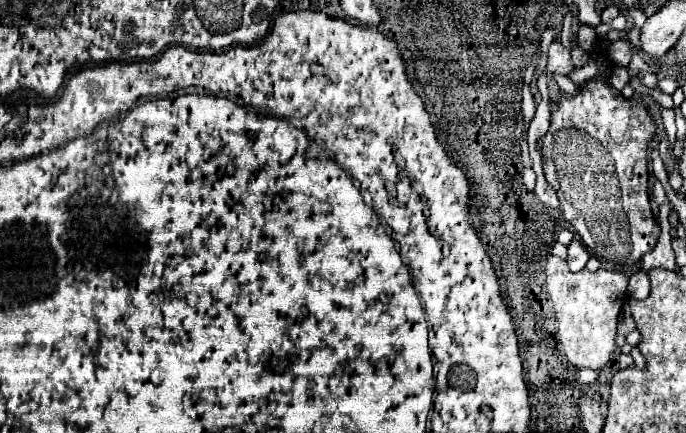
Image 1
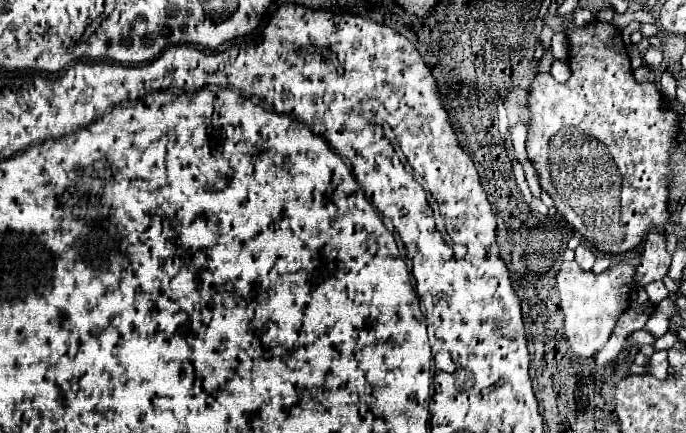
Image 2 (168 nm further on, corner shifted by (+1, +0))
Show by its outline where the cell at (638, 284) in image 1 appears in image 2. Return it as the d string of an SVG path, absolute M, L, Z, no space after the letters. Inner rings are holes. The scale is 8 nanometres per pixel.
M659 280L659 282L653 282L653 284L649 284L649 286L645 286L645 290L647 290L649 300L651 300L653 304L659 304L663 298L669 296L669 290L665 288L665 284L663 284L661 280Z

